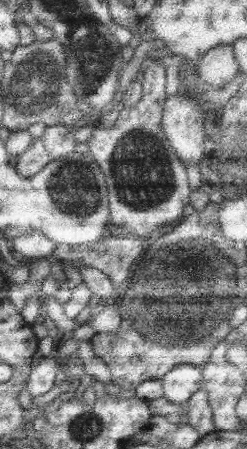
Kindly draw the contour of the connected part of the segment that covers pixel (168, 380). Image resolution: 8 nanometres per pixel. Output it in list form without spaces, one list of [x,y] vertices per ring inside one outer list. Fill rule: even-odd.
[[[181,365],[159,381],[163,389],[163,399],[167,399],[167,403],[185,407],[189,397],[201,387],[201,369],[195,369],[191,365]]]

